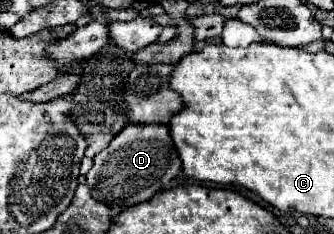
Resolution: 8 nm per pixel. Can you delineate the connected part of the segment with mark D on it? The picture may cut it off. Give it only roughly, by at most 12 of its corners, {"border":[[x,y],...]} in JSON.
{"border":[[127,125],[85,175],[115,211],[149,201],[181,161],[167,125]]}

